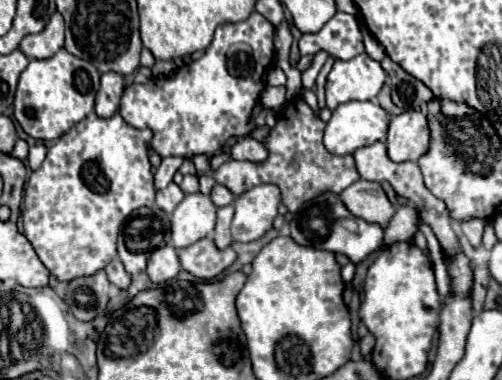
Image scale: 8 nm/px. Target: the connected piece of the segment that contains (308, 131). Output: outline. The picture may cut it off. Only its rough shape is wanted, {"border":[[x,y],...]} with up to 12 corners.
{"border":[[302,98],[278,116],[260,166],[228,160],[214,180],[234,196],[282,190],[296,214],[360,176],[322,144],[326,124]]}

